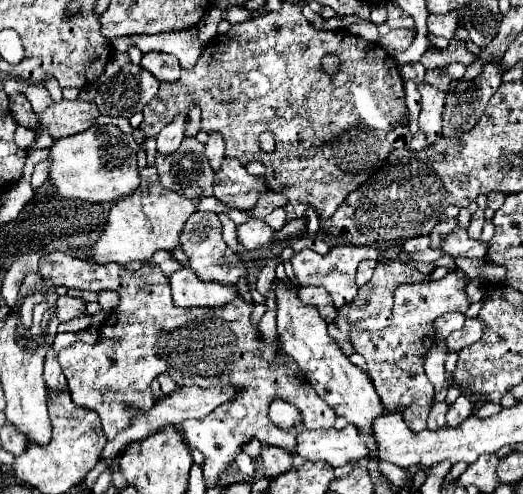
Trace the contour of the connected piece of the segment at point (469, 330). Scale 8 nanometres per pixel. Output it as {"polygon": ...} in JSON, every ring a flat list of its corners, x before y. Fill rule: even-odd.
{"polygon":[[465,319,465,327,459,331,453,331,445,339,445,345,447,345,449,353,459,353,463,347,479,341,481,333,483,333,483,323,479,323,477,319]]}

